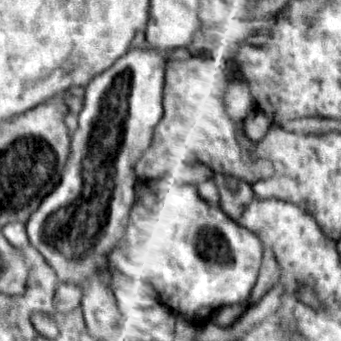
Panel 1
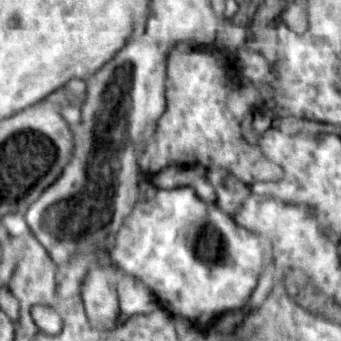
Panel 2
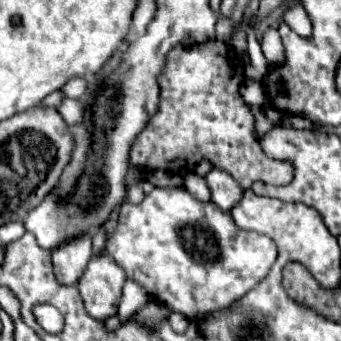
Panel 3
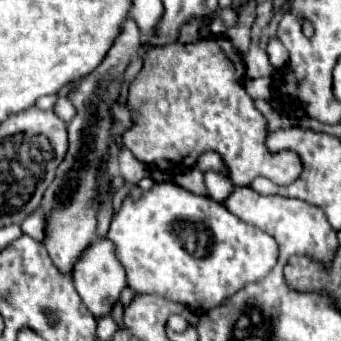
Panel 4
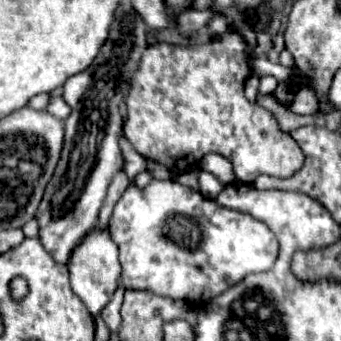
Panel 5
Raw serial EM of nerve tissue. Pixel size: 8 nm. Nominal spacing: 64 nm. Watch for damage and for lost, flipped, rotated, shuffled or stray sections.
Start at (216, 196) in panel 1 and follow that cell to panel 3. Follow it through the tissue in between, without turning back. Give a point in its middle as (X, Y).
(194, 183)

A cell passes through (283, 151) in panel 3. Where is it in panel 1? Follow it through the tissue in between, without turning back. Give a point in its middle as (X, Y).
(324, 176)

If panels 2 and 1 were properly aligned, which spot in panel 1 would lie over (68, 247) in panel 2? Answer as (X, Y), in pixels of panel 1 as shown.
(66, 254)

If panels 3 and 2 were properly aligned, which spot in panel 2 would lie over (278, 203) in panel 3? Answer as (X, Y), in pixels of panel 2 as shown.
(279, 200)

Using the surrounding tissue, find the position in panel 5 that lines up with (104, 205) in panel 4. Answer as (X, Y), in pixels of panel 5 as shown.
(104, 207)

